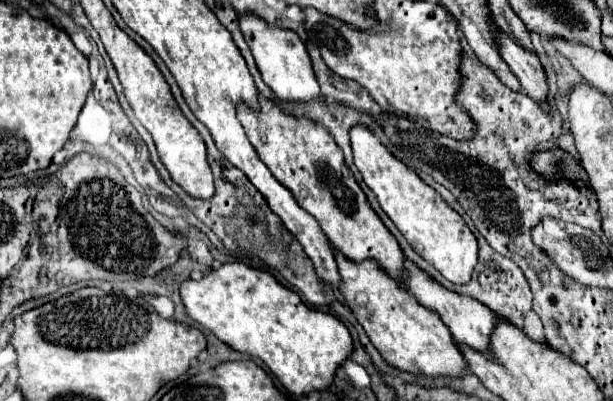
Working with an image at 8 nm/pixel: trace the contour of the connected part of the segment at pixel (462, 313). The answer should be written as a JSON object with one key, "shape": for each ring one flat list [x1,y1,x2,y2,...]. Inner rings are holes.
{"shape":[[411,261,405,263,405,267,409,269,409,289,413,293,413,297,427,309,431,309,433,313,437,313,441,317,441,321,445,323,445,327,451,331,453,339,461,345,467,345,483,355,489,353,489,341,491,335,497,327,497,315,493,315,493,311,489,311,489,307,485,307,483,303,477,303,477,299,469,299,469,297,461,297,445,287,441,287,439,283,435,283,427,273,423,273,419,267,415,267]]}

